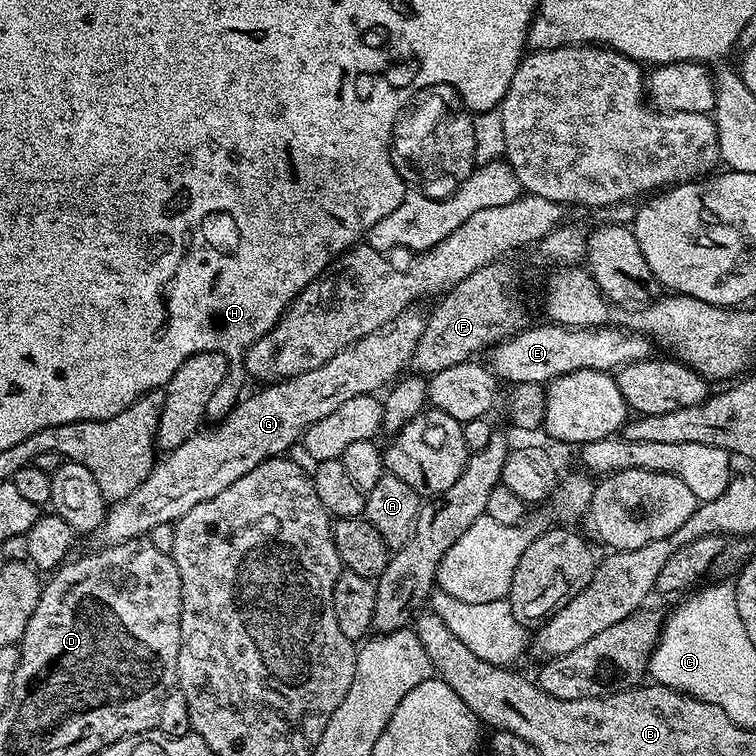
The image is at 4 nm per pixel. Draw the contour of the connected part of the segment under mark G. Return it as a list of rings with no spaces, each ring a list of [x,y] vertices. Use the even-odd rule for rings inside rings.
[[[420,310],[402,313],[398,318],[394,318],[394,322],[382,326],[382,330],[374,330],[374,334],[366,334],[366,338],[354,342],[349,348],[342,349],[338,354],[334,354],[334,358],[330,358],[314,370],[269,383],[261,387],[264,389],[254,393],[253,396],[245,395],[239,403],[235,404],[232,412],[212,426],[209,432],[201,430],[186,442],[182,442],[182,446],[167,453],[153,468],[146,482],[142,482],[142,486],[134,490],[134,494],[130,494],[107,509],[104,526],[98,532],[98,536],[104,539],[101,541],[105,545],[121,544],[139,536],[148,536],[154,530],[154,526],[175,525],[176,521],[182,519],[188,511],[194,510],[198,502],[206,502],[214,498],[214,494],[220,494],[222,490],[226,490],[227,486],[232,485],[243,474],[249,473],[254,466],[260,465],[264,460],[283,457],[287,453],[284,451],[295,440],[297,443],[311,424],[326,418],[326,414],[334,414],[334,410],[338,410],[342,402],[350,402],[350,398],[379,393],[379,388],[387,389],[411,365],[414,350],[422,338],[426,316],[424,312],[416,311]]]

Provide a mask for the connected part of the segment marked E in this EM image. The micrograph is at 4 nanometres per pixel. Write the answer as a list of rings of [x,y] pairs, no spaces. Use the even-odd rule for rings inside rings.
[[[551,322],[545,325],[545,328],[526,327],[501,344],[494,345],[490,349],[492,373],[501,381],[508,380],[509,385],[544,386],[548,381],[574,370],[596,370],[612,374],[628,364],[649,359],[653,355],[649,337],[636,330],[623,332],[620,328],[612,328],[613,326],[566,328],[562,324]]]

